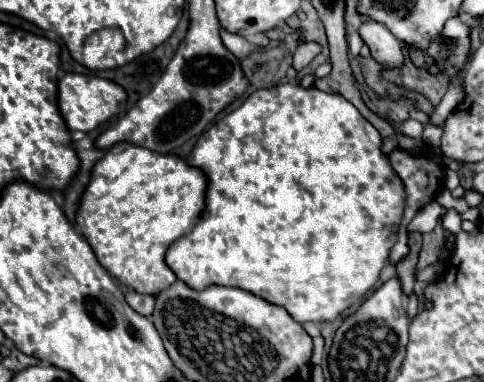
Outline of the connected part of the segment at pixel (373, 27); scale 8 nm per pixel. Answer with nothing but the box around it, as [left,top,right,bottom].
[359,22,405,68]

